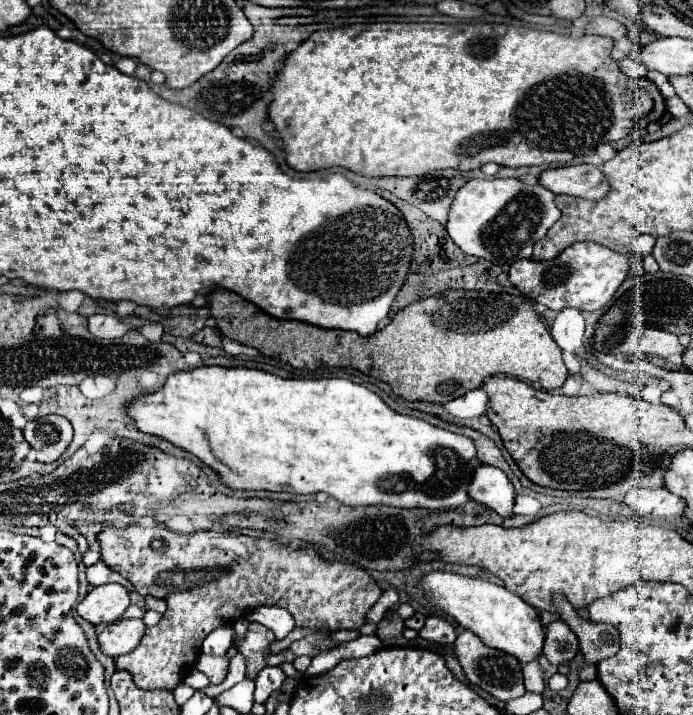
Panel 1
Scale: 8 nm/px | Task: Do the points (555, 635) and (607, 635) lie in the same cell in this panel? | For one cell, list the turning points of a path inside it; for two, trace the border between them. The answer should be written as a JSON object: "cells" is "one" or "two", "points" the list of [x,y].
{"cells":"two","points":[[561,619],[564,622],[566,622],[568,626],[570,626],[570,628],[574,631],[574,634],[576,634],[576,636],[578,637],[579,650]]}

